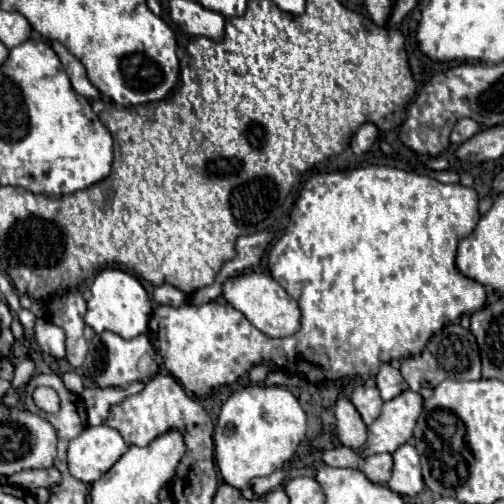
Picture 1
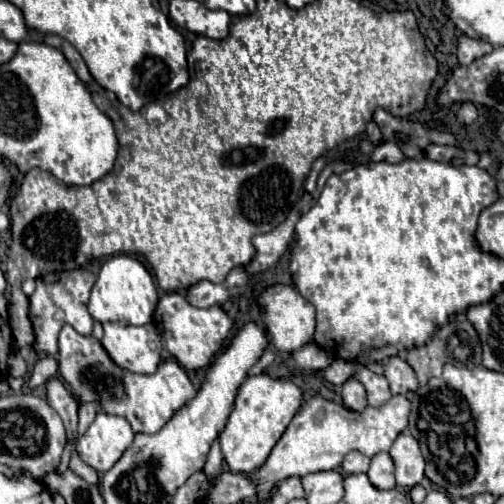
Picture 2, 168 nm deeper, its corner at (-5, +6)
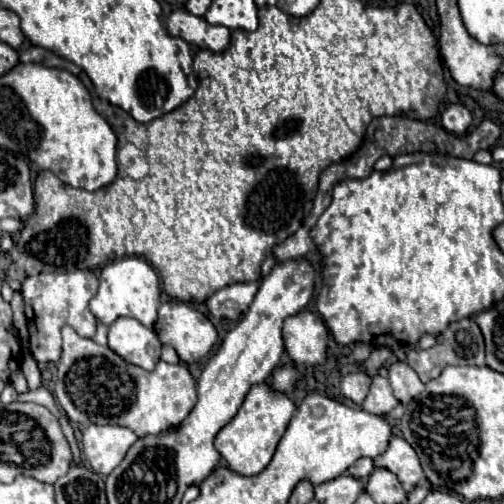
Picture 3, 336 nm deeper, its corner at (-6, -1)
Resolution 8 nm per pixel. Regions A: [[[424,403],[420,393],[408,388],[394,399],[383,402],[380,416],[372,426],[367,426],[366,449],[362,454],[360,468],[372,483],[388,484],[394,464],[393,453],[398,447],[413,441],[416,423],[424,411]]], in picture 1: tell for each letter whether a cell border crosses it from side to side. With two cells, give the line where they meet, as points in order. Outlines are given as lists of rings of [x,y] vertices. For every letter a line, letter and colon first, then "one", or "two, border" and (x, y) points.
A: two, border (392, 454), (390, 452), (378, 452), (362, 458)

